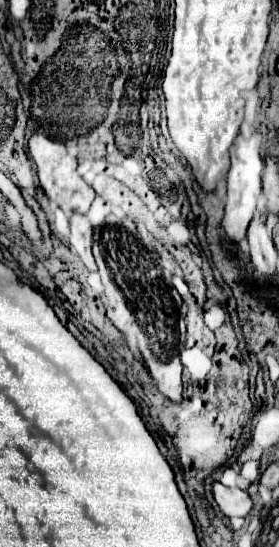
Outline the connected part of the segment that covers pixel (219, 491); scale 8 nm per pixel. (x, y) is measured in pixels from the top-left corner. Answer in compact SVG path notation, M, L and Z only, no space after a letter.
M216 481L212 485L212 493L214 493L214 499L216 499L220 511L226 517L248 517L248 513L252 511L252 499L250 499L248 491L230 489Z

